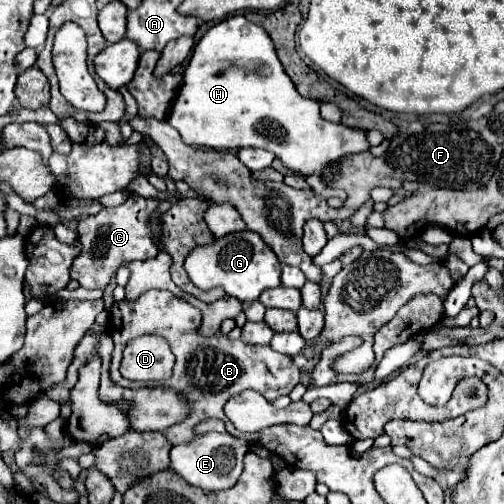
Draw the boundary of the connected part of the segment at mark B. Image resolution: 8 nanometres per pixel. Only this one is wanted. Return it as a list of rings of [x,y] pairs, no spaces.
[[[149,290],[137,302],[115,302],[109,310],[109,324],[107,334],[115,342],[113,350],[113,362],[111,362],[111,378],[125,386],[125,378],[119,374],[121,358],[125,346],[143,334],[155,334],[169,342],[171,352],[175,354],[175,366],[171,378],[163,382],[163,386],[175,388],[179,394],[185,394],[191,402],[191,414],[185,422],[179,422],[165,430],[169,436],[169,442],[181,444],[195,438],[193,428],[207,420],[207,418],[219,418],[227,424],[227,430],[231,432],[231,422],[227,420],[223,406],[225,402],[243,390],[257,390],[267,400],[273,400],[277,396],[289,394],[297,384],[301,370],[293,364],[291,356],[279,354],[271,350],[271,346],[249,346],[241,340],[229,340],[225,334],[215,336],[201,336],[197,334],[197,326],[201,324],[201,312],[185,302],[183,298],[177,298],[169,290]]]

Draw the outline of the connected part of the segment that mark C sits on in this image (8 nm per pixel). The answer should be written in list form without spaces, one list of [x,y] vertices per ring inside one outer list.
[[[133,192],[123,204],[115,208],[103,208],[99,214],[79,220],[79,238],[83,248],[81,254],[73,260],[71,278],[87,290],[105,288],[123,264],[153,258],[159,248],[153,240],[149,218],[157,210],[157,206],[159,198],[143,198]]]

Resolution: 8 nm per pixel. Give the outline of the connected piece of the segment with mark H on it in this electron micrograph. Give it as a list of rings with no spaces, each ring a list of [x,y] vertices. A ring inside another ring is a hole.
[[[231,16],[211,26],[197,42],[193,56],[183,72],[183,82],[177,90],[177,98],[173,100],[171,110],[167,114],[167,122],[173,128],[177,128],[185,144],[193,148],[265,148],[273,152],[289,170],[299,172],[303,176],[321,176],[325,166],[339,160],[341,156],[369,150],[365,132],[347,128],[343,124],[325,122],[319,116],[319,104],[315,100],[303,98],[295,90],[291,78],[285,74],[269,34],[261,26],[249,22],[245,16]]]

